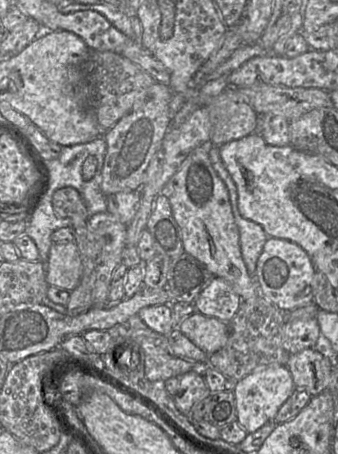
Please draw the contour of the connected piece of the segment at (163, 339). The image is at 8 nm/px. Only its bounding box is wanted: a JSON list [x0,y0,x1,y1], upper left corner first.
[108,314,208,381]

